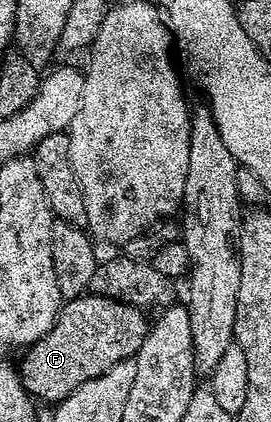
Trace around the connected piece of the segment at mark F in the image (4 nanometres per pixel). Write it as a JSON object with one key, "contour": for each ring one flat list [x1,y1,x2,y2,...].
{"contour":[[86,294,76,296,73,300,65,300,51,330,47,330,47,334,43,334,43,338,39,338,34,344,29,345,27,351,22,355,26,356,22,358,21,364,19,360,23,386,28,390,30,396,38,401,46,400,49,403,46,405,49,406,66,400,79,386,83,386,83,382,111,370,111,366,115,366,115,362,134,359,140,347,143,346,145,336,151,327,150,321,145,321,145,316,146,313,142,309,106,296]]}

